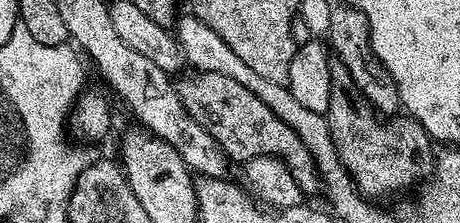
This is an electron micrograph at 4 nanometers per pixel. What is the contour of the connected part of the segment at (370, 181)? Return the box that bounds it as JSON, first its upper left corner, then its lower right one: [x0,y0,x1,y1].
[325,63,437,199]

